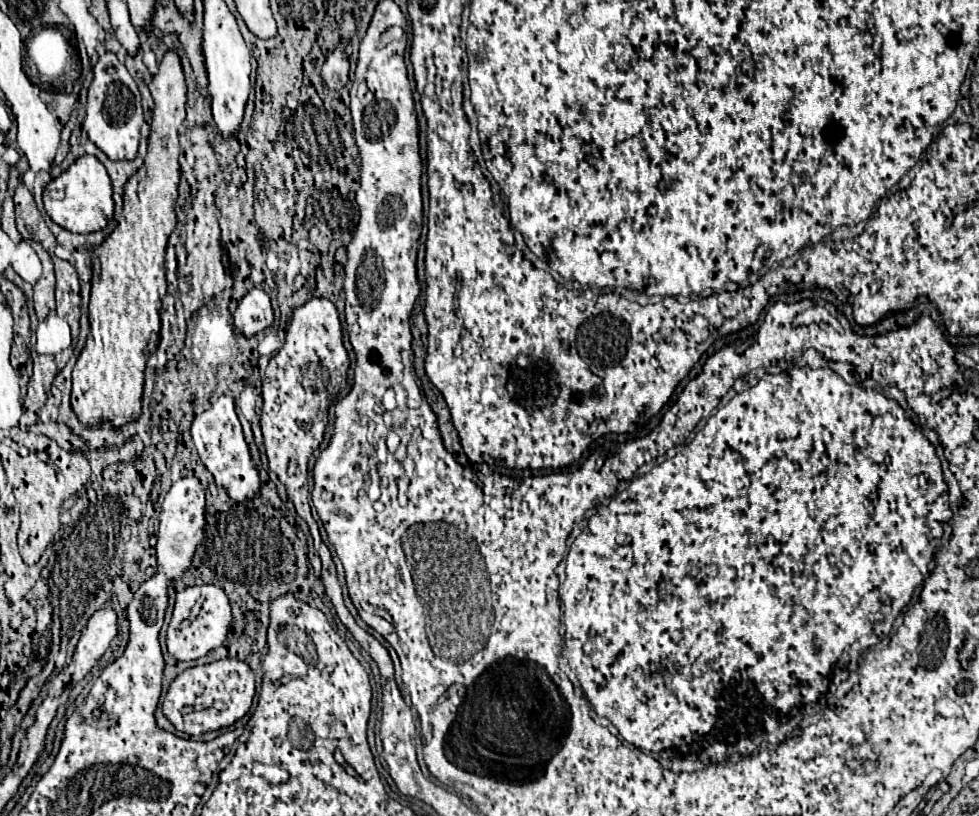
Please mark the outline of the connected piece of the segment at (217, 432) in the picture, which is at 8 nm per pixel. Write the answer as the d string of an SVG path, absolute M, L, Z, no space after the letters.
M224 395L210 409L194 415L190 423L190 435L206 469L214 475L216 483L222 485L234 501L244 501L258 493L258 487L260 487L258 471L254 469L254 463L250 459L250 451L244 441L240 421L236 417L232 397Z

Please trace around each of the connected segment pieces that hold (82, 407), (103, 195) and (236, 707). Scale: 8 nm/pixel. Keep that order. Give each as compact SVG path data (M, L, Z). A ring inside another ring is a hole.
M174 49L166 51L158 73L154 75L152 83L148 85L154 97L154 111L150 123L150 137L148 137L148 155L144 159L142 169L130 177L124 185L124 223L126 227L116 227L104 241L94 249L92 255L92 293L89 301L90 333L86 340L86 347L82 349L76 367L72 371L72 409L78 419L92 427L100 419L110 419L116 427L124 425L130 419L140 415L140 401L142 401L142 387L144 387L144 367L148 357L156 351L158 343L152 343L160 335L160 289L166 283L166 267L164 267L164 253L170 233L176 227L176 197L178 197L178 179L180 179L180 145L178 145L178 127L182 125L186 113L186 83L180 57Z
M94 155L78 157L64 173L44 187L44 209L54 223L72 233L92 233L104 229L114 215L112 185L106 167Z
M220 659L208 665L198 665L180 673L162 701L162 713L168 721L188 735L210 733L228 725L234 725L242 719L254 699L254 673L244 661L238 659Z

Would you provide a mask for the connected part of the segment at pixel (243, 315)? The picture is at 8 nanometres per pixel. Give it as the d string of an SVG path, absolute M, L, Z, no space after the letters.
M250 289L234 313L236 329L240 329L246 337L250 337L270 327L272 321L274 321L274 313L272 313L270 297L266 295L266 291Z

